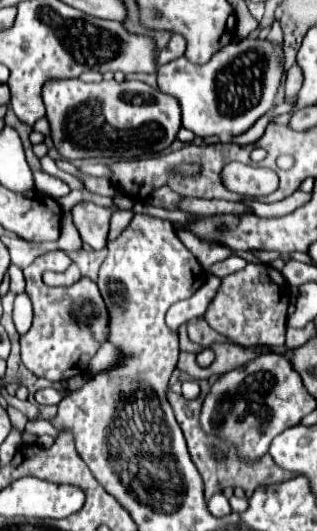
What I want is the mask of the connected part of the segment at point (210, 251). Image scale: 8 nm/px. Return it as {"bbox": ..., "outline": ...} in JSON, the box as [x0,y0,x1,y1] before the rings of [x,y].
{"bbox":[176,230,231,270],"outline":[[[178,230],[176,234],[184,246],[196,257],[199,264],[203,264],[203,270],[209,270],[213,264],[217,264],[217,262],[221,262],[221,260],[231,256],[231,250],[227,250],[225,246],[201,242],[191,232]]]}

